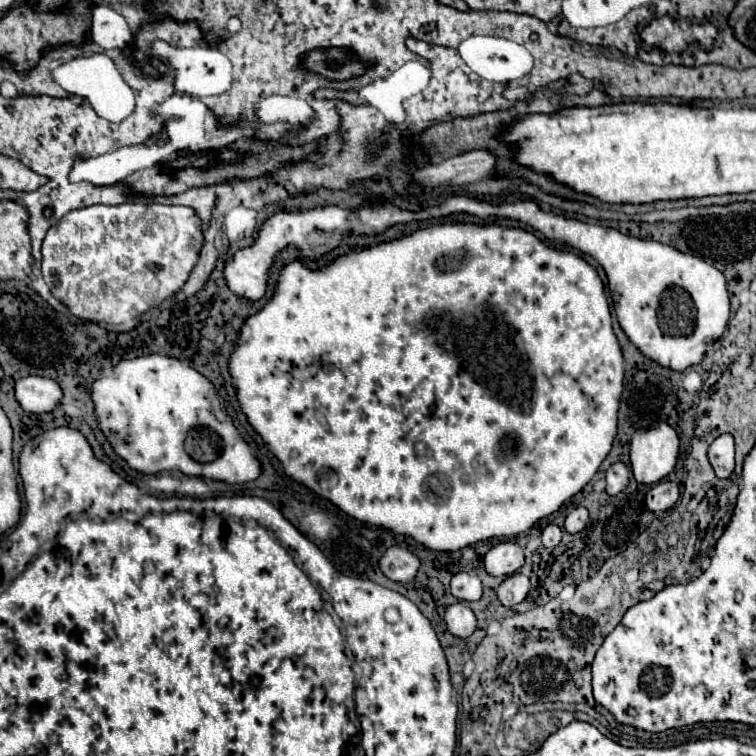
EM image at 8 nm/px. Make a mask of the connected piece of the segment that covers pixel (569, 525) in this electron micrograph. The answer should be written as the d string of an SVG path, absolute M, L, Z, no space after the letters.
M577 506L577 508L565 518L565 530L567 530L569 534L577 534L577 532L581 532L581 530L585 528L585 524L587 524L587 518L589 518L587 508Z

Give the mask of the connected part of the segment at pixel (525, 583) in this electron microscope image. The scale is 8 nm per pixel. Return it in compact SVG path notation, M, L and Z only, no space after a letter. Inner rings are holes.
M517 572L517 574L507 576L501 582L501 586L497 588L497 598L501 600L503 606L511 608L511 606L523 602L525 596L527 596L527 592L529 592L529 578L525 574Z

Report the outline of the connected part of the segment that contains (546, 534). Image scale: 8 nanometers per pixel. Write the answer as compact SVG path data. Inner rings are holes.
M549 524L549 526L543 530L541 540L543 540L543 546L545 546L545 548L555 548L555 546L561 542L561 528L555 526L555 524Z

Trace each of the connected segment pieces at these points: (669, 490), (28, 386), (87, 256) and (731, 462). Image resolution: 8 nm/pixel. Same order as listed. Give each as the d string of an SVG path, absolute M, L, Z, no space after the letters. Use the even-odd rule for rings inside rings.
M661 480L645 496L645 506L651 512L665 512L679 500L679 488L675 482Z
M27 376L17 382L15 396L25 412L45 414L59 404L59 400L63 398L63 390L55 380L41 376Z
M123 202L117 206L95 204L67 212L49 228L41 246L41 272L53 296L61 300L73 316L97 324L123 324L181 290L199 260L203 240L201 218L189 206L157 202Z
M723 434L719 436L711 448L709 448L709 460L715 468L715 474L719 478L729 478L735 468L735 450L733 450L733 438Z

